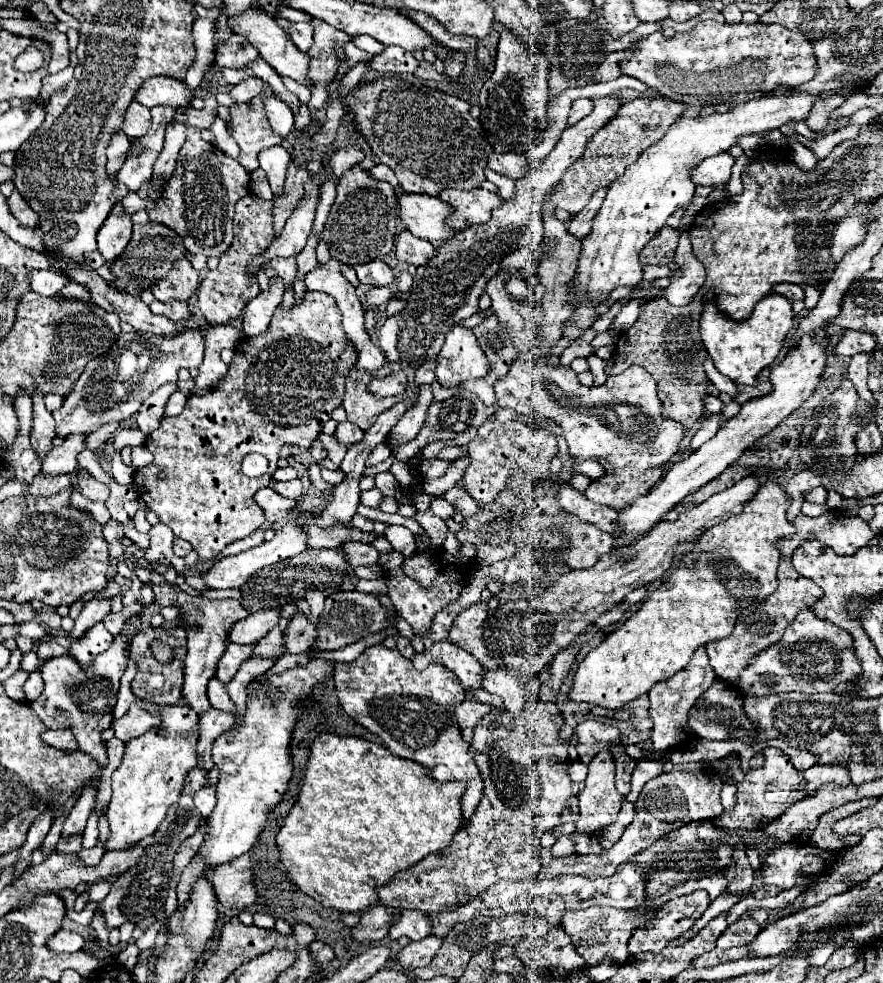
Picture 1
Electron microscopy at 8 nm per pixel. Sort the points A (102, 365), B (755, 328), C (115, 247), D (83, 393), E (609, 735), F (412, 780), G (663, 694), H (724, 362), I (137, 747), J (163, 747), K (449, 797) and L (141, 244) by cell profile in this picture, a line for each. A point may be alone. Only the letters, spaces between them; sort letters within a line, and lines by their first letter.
A D
B H
C
E
F K
G
I J
L

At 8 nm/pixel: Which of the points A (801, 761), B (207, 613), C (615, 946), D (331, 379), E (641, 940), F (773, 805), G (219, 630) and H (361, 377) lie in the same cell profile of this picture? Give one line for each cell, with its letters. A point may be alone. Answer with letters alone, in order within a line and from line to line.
A
B G
C
D
E
F
H

